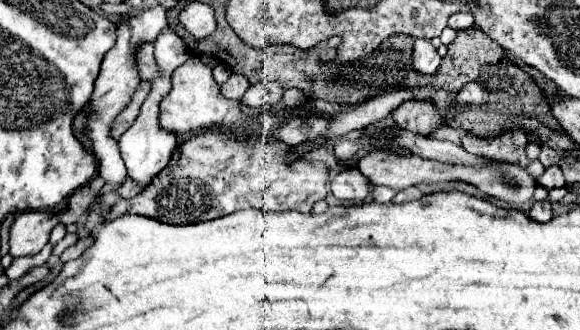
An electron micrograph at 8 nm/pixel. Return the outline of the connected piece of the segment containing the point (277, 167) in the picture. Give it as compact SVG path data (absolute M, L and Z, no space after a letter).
M209 130L181 144L173 152L169 166L161 170L141 194L129 200L119 200L107 218L113 220L115 216L131 212L167 224L187 224L221 218L243 208L311 212L311 206L327 196L327 172L327 166L321 162L291 158L289 146L273 138L253 138L249 146L227 138L225 132Z

